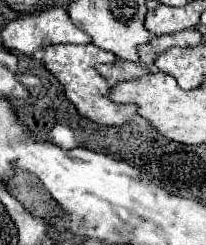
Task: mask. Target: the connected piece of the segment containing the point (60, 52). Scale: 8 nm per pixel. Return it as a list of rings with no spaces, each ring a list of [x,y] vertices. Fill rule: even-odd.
[[[73,44],[45,46],[43,52],[45,52],[43,62],[45,62],[47,70],[61,82],[67,100],[75,104],[75,108],[79,110],[81,116],[85,116],[85,118],[89,118],[89,120],[93,120],[97,124],[115,124],[115,126],[121,126],[121,124],[129,122],[129,118],[137,112],[135,106],[115,104],[109,98],[109,84],[95,70],[95,62],[111,64],[111,62],[115,62],[115,54],[111,54],[107,50],[101,50],[101,48],[93,46],[93,44],[83,44],[83,46],[73,46]]]

